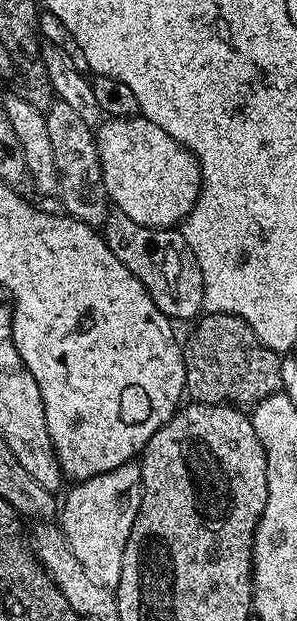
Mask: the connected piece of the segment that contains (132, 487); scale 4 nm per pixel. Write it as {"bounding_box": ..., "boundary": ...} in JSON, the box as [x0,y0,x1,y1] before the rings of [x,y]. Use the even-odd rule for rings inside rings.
{"bounding_box":[58,463,140,587],"boundary":[[[129,463],[114,467],[102,475],[94,475],[85,481],[75,482],[68,494],[62,497],[58,509],[58,524],[64,533],[74,559],[86,567],[86,571],[98,583],[114,587],[122,575],[122,555],[126,551],[126,539],[134,527],[134,519],[140,506],[140,467]]]}

